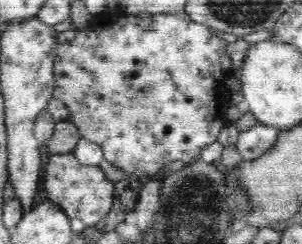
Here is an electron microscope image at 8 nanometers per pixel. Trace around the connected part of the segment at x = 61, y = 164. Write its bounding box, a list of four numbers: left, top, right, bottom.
[43,154,113,226]

